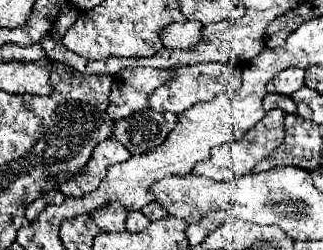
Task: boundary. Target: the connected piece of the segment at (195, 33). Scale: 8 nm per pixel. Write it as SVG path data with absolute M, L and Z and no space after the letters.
M177 22L163 30L161 38L165 48L191 48L201 38L201 24L199 22Z

